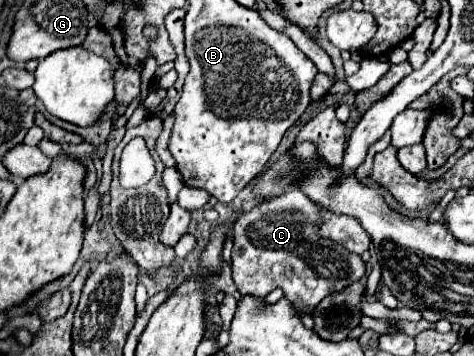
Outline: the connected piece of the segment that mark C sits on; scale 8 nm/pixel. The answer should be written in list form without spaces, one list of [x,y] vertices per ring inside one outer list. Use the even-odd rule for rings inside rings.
[[[292,190],[288,196],[256,204],[236,220],[232,276],[240,294],[264,298],[274,288],[282,288],[284,298],[292,302],[298,316],[312,316],[322,298],[366,274],[366,266],[358,254],[332,244],[332,240],[320,240],[312,232],[312,216],[316,216],[316,204],[302,190]]]

